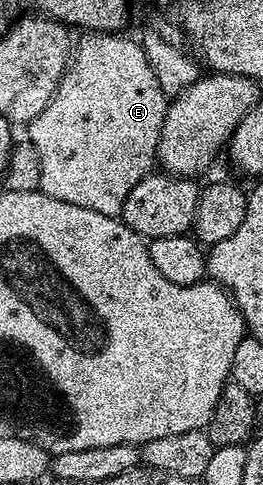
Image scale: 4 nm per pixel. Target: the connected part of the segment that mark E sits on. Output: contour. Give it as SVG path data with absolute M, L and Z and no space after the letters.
M121 32L86 33L82 37L85 39L82 42L80 39L76 43L71 55L69 68L66 70L63 80L55 92L55 96L51 96L47 108L43 108L43 112L39 112L39 116L35 116L35 120L28 123L27 126L27 130L29 130L29 134L27 134L28 141L32 142L39 152L39 160L41 161L41 185L39 187L41 193L51 196L55 200L77 202L79 208L91 208L91 212L103 212L114 216L120 215L123 202L127 200L127 195L130 194L131 188L135 188L135 184L139 184L139 180L143 180L148 174L154 173L155 163L157 162L157 149L161 139L161 129L165 119L165 107L167 105L167 95L163 92L163 88L159 88L159 80L147 60L144 45L138 39L136 42L133 38L124 38L125 36Z

